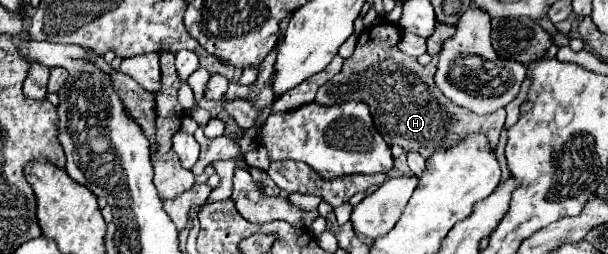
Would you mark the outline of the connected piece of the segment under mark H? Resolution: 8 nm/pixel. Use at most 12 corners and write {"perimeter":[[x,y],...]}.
{"perimeter":[[366,28],[320,104],[364,100],[376,130],[422,158],[470,134],[496,148],[506,110],[452,104],[402,28]]}

